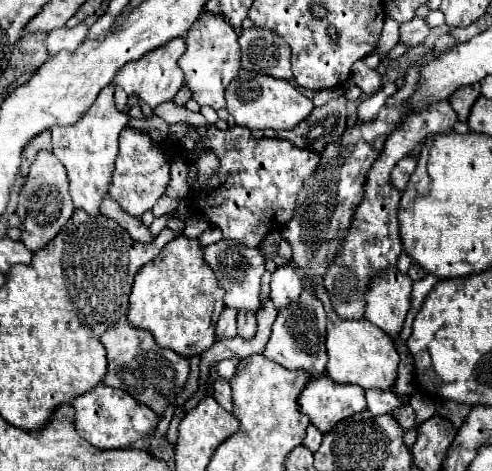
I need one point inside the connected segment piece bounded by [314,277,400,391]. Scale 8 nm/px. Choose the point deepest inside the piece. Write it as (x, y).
(358, 352)

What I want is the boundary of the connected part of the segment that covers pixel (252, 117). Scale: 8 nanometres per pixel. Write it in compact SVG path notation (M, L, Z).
M244 69L238 73L238 77L234 77L234 81L230 81L230 85L226 89L226 103L228 103L226 109L234 117L236 125L246 127L250 131L256 131L256 129L260 129L260 131L266 131L266 129L274 129L274 131L294 129L314 109L312 99L304 97L288 81L258 75L258 73L246 73Z

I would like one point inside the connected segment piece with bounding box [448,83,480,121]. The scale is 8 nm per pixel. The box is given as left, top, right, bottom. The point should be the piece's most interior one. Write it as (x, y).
(462, 99)

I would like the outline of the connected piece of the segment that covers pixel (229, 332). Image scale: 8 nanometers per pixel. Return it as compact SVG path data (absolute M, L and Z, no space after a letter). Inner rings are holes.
M224 309L216 323L216 339L232 339L236 337L236 313L234 309Z

